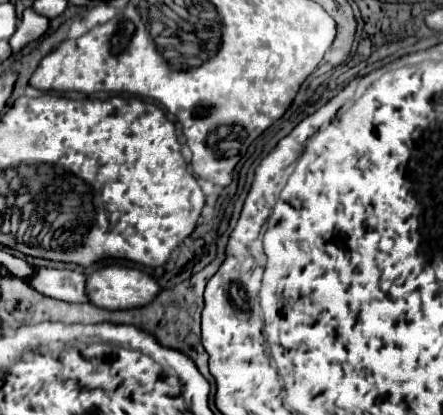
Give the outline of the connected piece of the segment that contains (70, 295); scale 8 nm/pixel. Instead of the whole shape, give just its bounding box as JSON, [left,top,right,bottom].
[29,267,85,303]

